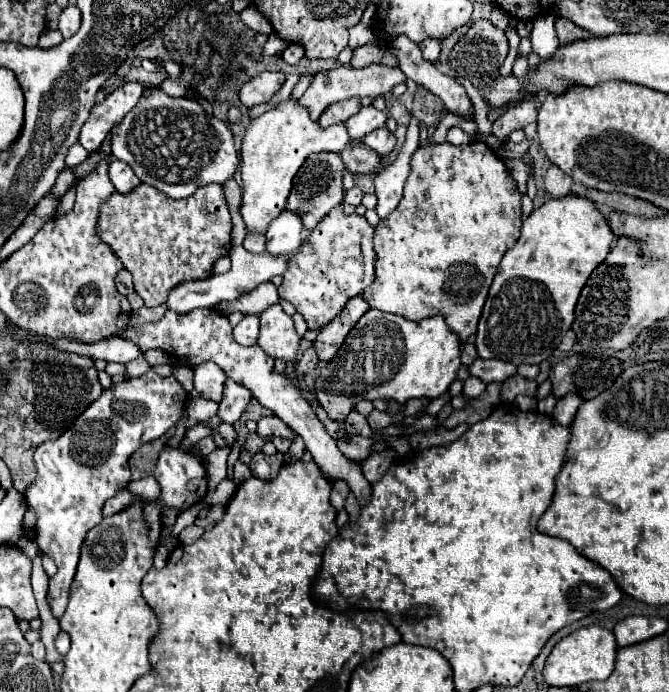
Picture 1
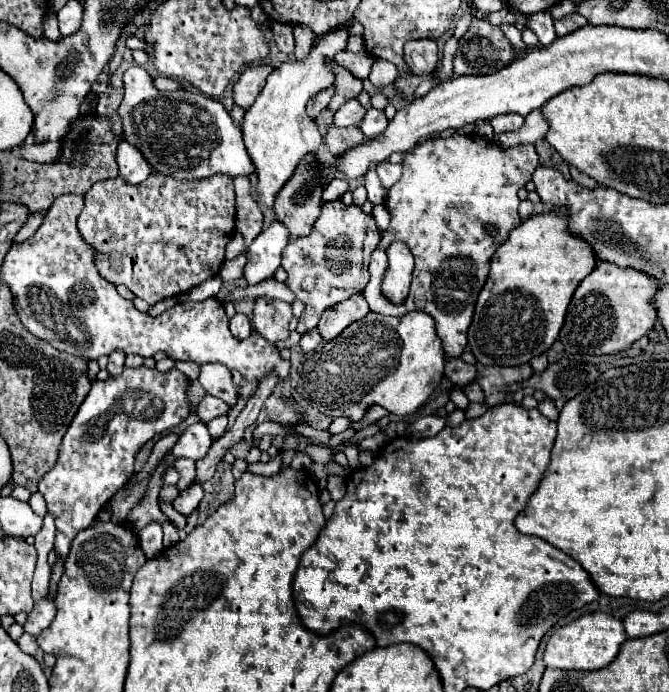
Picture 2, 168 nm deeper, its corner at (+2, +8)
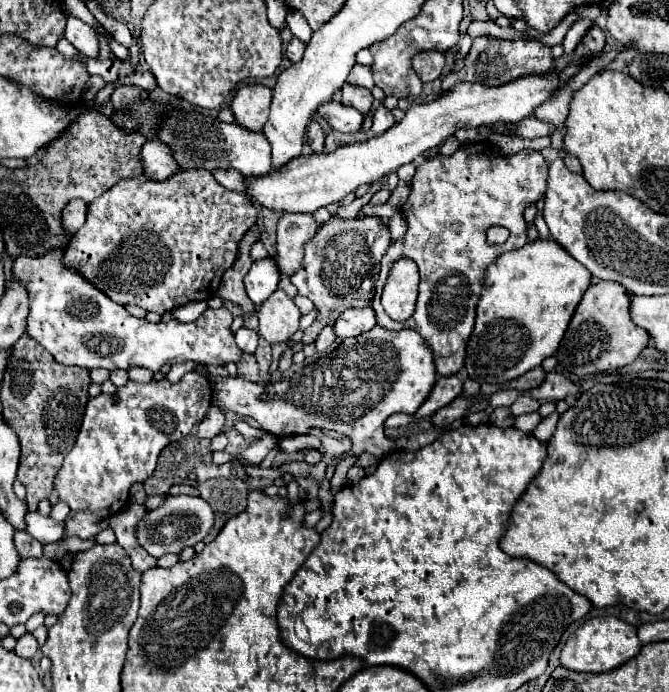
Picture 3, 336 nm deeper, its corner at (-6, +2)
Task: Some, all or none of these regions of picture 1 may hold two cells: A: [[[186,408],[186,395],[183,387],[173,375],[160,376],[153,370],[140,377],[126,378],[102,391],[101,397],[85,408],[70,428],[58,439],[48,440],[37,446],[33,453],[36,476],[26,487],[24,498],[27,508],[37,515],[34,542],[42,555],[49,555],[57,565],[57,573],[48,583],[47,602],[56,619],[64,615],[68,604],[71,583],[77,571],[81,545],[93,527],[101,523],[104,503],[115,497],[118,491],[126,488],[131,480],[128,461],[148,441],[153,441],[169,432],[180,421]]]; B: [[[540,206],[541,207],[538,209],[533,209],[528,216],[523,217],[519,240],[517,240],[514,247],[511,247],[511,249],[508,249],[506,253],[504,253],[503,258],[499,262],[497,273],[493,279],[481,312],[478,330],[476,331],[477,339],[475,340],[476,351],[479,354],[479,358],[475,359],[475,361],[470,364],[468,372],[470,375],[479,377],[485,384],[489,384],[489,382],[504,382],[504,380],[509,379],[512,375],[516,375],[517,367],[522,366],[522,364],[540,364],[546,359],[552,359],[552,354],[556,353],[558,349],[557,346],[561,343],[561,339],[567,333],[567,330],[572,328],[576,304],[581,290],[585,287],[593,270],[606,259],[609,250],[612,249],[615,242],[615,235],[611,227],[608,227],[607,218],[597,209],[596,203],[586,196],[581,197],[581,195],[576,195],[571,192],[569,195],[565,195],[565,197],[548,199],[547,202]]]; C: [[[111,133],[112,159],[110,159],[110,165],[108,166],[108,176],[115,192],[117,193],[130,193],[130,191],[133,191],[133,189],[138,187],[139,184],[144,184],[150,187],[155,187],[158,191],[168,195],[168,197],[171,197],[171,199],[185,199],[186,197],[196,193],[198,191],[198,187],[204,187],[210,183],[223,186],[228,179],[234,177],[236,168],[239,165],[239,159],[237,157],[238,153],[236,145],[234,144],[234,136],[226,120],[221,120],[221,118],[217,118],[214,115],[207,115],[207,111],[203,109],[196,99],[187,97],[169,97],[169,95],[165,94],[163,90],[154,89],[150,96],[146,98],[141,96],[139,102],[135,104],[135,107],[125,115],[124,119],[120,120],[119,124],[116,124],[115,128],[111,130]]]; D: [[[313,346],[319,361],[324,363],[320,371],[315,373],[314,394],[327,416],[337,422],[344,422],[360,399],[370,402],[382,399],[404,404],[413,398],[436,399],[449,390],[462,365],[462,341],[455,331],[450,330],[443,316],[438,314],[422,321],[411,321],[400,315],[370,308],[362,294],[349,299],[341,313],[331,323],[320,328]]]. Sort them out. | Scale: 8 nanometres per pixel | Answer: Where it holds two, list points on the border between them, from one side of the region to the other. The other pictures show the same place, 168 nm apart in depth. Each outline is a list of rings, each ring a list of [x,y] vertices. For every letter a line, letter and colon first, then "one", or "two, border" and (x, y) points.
A: one
B: two, border (479, 358), (501, 358), (511, 362), (516, 367)
C: two, border (112, 159), (122, 160), (132, 170), (140, 183)
D: two, border (369, 307), (348, 332), (333, 358), (324, 364)

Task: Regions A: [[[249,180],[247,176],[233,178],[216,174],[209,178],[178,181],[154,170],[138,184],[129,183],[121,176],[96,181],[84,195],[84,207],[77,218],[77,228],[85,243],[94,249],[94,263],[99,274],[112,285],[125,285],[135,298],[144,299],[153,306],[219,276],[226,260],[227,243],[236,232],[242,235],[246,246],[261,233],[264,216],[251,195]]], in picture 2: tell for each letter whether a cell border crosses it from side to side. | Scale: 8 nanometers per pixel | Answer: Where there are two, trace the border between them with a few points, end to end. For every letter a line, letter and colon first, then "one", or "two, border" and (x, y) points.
A: two, border (234, 178), (235, 205), (236, 231)

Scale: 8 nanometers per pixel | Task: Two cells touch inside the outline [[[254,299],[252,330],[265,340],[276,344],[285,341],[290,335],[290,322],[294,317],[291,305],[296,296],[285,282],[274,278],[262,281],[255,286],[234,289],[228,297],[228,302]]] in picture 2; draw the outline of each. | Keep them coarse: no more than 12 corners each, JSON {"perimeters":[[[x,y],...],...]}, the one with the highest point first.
{"perimeters":[[[274,278],[234,289],[228,302],[262,296],[289,304],[296,299],[285,282]],[[254,299],[252,330],[276,344],[290,335],[291,305]]]}

